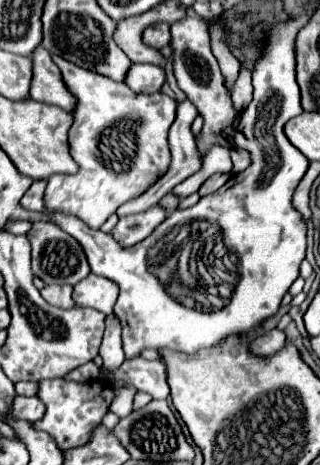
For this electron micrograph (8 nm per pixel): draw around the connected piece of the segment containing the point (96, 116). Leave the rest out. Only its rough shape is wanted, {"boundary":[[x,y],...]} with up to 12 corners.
{"boundary":[[52,56],[76,174],[48,212],[100,228],[168,170],[176,100]]}

